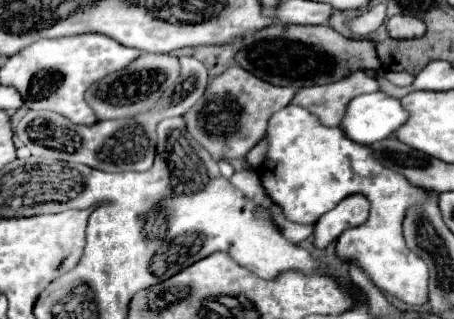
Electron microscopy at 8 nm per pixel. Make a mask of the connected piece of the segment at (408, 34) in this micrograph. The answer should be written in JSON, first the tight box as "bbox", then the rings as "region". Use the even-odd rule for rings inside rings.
{"bbox":[388,16,426,40],"region":[[[392,16],[388,20],[388,36],[396,38],[396,40],[404,40],[404,38],[418,38],[424,36],[426,26],[424,22],[412,18],[412,16]]]}

